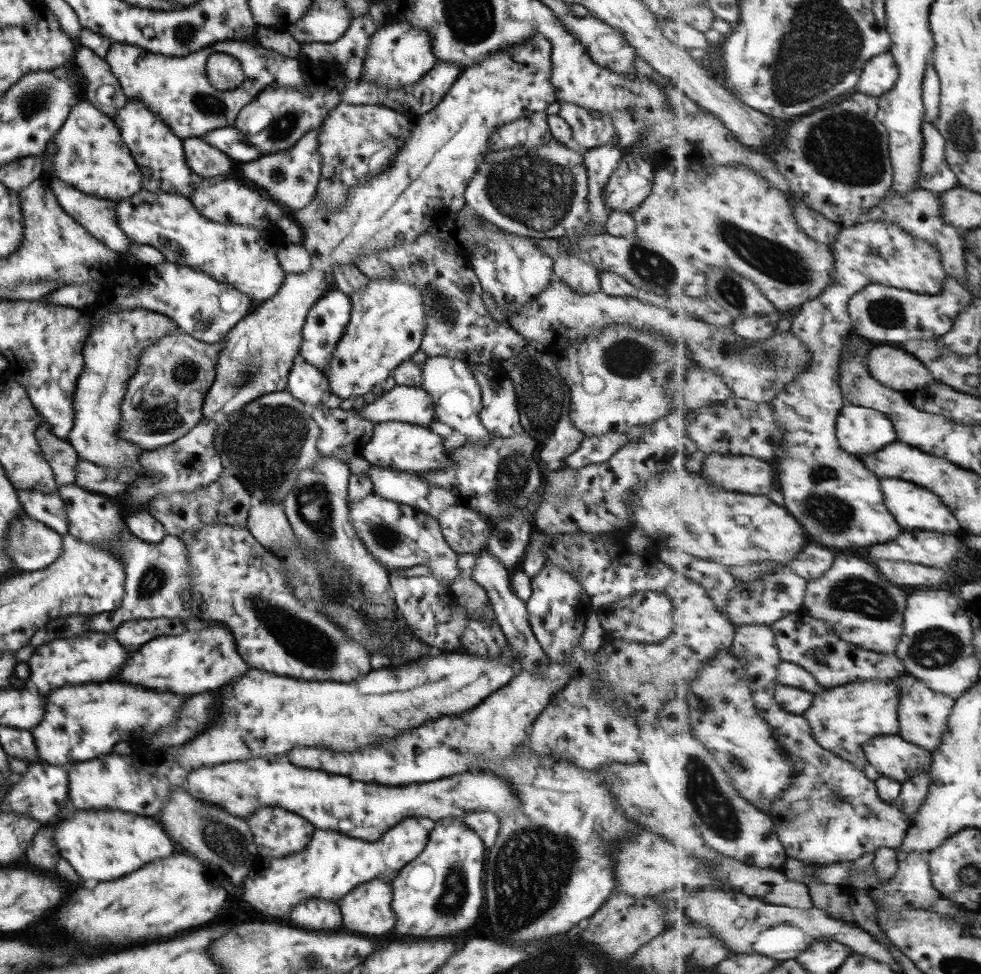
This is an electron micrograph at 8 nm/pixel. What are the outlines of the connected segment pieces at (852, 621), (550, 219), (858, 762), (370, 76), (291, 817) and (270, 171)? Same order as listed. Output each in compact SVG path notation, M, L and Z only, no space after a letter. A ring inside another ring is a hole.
M838 554L833 566L821 578L808 581L803 608L813 618L826 620L843 640L869 651L895 654L904 633L908 595L908 589L892 583L878 571L874 562L869 564L855 556Z
M551 138L545 144L541 146L534 146L533 148L525 148L524 146L514 146L513 148L507 148L503 150L488 151L483 154L483 161L479 163L479 167L476 173L471 177L471 180L467 183L466 189L463 193L464 204L483 221L495 225L498 229L512 233L518 236L525 236L527 238L535 239L555 239L559 236L568 236L569 233L580 232L590 224L588 218L587 201L586 196L588 193L586 183L586 169L583 165L583 151L574 145L563 145L561 142Z
M905 677L888 679L887 682L859 679L843 686L824 689L816 694L811 708L804 712L803 717L810 722L814 737L818 739L818 743L825 750L834 752L839 758L847 762L852 762L859 770L865 770L865 766L870 762L864 752L864 744L875 737L888 733L898 734L900 732L899 711L897 708L901 702L901 688L904 680Z
M406 21L384 24L370 36L362 64L360 80L368 80L381 88L399 88L418 81L436 63L431 41L423 28L411 27Z
M260 806L243 820L251 831L259 859L299 853L315 829L298 814L276 806Z
M318 129L308 130L293 145L276 153L269 153L264 158L243 163L240 166L241 176L256 184L264 195L279 205L291 209L307 206L316 194L316 186L320 177L320 154L317 142Z

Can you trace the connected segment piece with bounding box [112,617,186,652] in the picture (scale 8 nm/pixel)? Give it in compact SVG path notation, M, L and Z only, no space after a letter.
M153 618L129 620L116 628L112 636L125 650L134 651L150 642L152 638L175 636L186 631L184 623L173 618Z

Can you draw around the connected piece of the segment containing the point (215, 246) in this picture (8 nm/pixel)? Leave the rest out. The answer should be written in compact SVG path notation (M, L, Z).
M141 189L129 198L116 201L115 218L119 228L132 240L132 242L149 244L161 252L165 260L190 266L209 274L217 282L224 282L234 286L247 298L254 302L261 302L271 298L282 283L287 274L279 266L276 258L276 244L269 232L251 228L250 226L239 226L235 223L219 223L205 218L191 204L187 197L175 194L161 193L159 191L147 191Z

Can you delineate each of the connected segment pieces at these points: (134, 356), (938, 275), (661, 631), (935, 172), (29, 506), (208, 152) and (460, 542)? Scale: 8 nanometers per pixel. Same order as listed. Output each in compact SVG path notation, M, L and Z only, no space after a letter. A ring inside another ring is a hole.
M143 308L119 310L108 315L103 312L100 322L91 326L81 349L83 369L73 391L73 425L66 438L79 459L106 470L136 462L141 449L116 435L125 387L148 343L176 330L178 326L170 318Z
M888 220L859 222L853 227L843 226L838 239L831 246L836 256L834 270L836 283L833 283L832 279L832 285L817 298L817 304L810 303L799 309L792 320L791 329L808 346L813 356L811 366L807 372L799 374L799 378L795 378L795 381L791 382L788 388L771 402L771 405L775 407L779 423L783 423L783 429L787 430L787 434L783 436L783 446L786 447L786 451L778 461L773 463L778 473L777 483L784 498L784 507L798 519L806 534L809 534L817 544L835 551L851 548L851 546L871 546L894 541L904 531L898 519L887 507L886 496L883 495L879 482L880 478L871 472L863 461L843 450L838 440L838 418L846 404L839 380L840 360L846 338L851 335L854 328L854 319L851 318L849 311L851 297L876 282L934 295L941 293L945 288L948 276L946 267L942 263L942 254L934 244L915 238L909 231L902 230L902 226Z
M639 591L631 596L600 606L594 610L607 638L622 638L629 642L658 644L673 628L672 604L662 591Z
M925 122L922 131L925 146L922 176L918 180L918 186L931 192L946 193L957 187L959 180L947 162L945 137L934 123Z
M15 488L15 494L24 514L29 518L43 523L57 534L65 535L68 532L66 512L58 492L41 493L41 490L35 488Z
M200 137L182 139L182 149L187 168L200 177L221 177L233 168L234 162L226 154Z
M455 504L439 513L436 521L445 542L457 554L474 554L486 548L488 523L476 511Z

